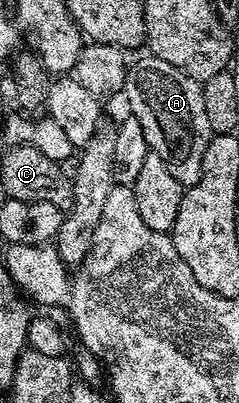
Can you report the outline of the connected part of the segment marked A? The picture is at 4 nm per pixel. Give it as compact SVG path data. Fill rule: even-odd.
M146 57L128 68L124 95L129 102L128 114L143 125L143 137L147 137L149 150L163 157L163 165L171 169L171 177L175 177L182 188L195 185L201 176L203 153L211 138L207 113L203 110L201 83L175 69L175 65L167 65L167 61Z

